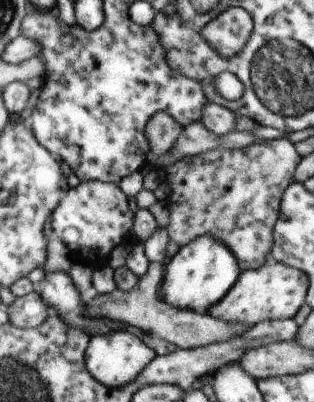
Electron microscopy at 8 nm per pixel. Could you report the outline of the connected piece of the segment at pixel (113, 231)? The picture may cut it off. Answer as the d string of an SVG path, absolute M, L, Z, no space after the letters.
M89 181L67 191L67 196L59 201L58 209L51 217L51 226L54 237L63 242L74 258L91 269L99 269L102 268L101 259L107 261L113 249L123 243L129 231L132 232L135 216L120 185Z

